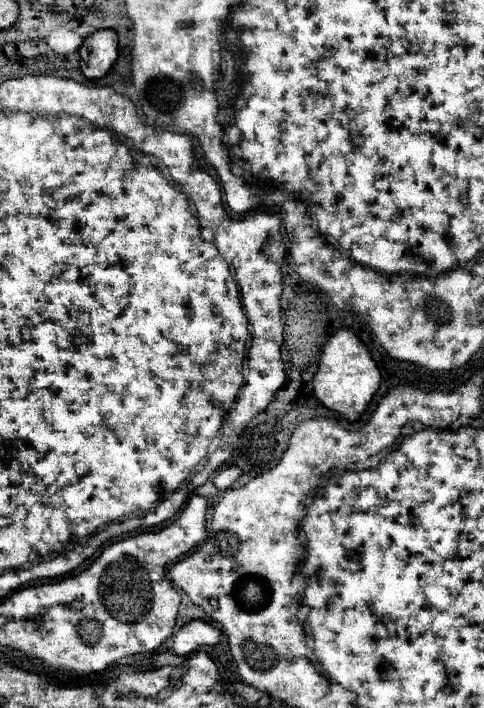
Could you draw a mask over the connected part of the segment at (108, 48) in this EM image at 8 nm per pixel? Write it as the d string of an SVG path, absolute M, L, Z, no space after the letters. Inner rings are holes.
M98 30L80 46L80 70L88 80L102 78L118 58L118 36L114 30Z

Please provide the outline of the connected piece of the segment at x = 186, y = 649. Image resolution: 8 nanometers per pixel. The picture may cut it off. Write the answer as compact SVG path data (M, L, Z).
M190 620L186 622L178 634L174 636L172 650L180 656L200 650L204 646L214 646L220 642L220 630L204 620Z

